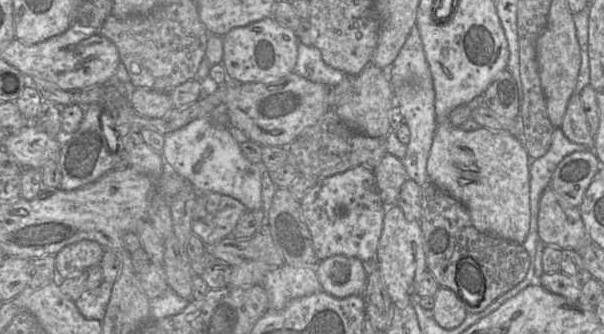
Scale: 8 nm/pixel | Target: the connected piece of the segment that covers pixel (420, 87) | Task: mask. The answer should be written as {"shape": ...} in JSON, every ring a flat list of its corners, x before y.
{"shape":[[416,25,411,28,404,45,402,46,392,65,389,68,383,68,382,71,384,71,384,75,392,87,394,94,394,105,398,105,400,107,403,115,403,122,406,123,410,129,410,141,407,145,403,144,398,139,395,130,390,130,386,136,387,153,390,153,400,159,407,172,408,178,414,180,419,186,421,186,425,182,430,182,427,175,426,166,436,129,436,115,435,92,432,75,425,57,420,32]]}

